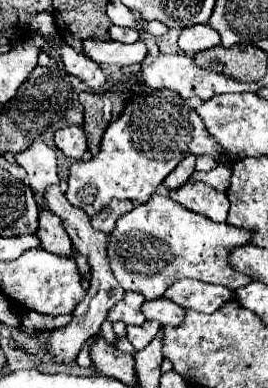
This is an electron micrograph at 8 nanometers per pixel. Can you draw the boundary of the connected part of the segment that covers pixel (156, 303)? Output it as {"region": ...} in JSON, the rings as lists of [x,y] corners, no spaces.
{"region":[[[157,298],[151,302],[143,302],[141,312],[147,320],[157,320],[161,326],[177,326],[183,320],[183,308],[177,304],[171,304],[167,298]]]}

